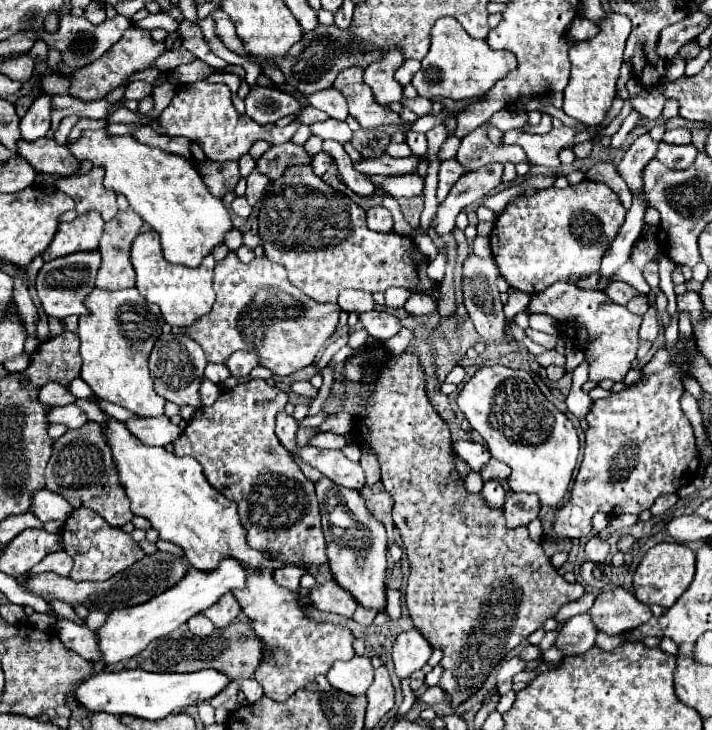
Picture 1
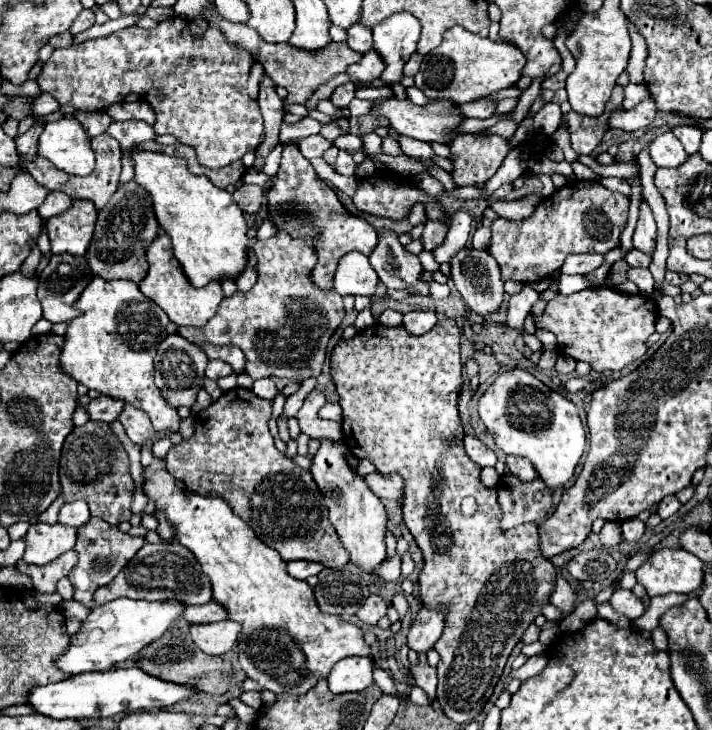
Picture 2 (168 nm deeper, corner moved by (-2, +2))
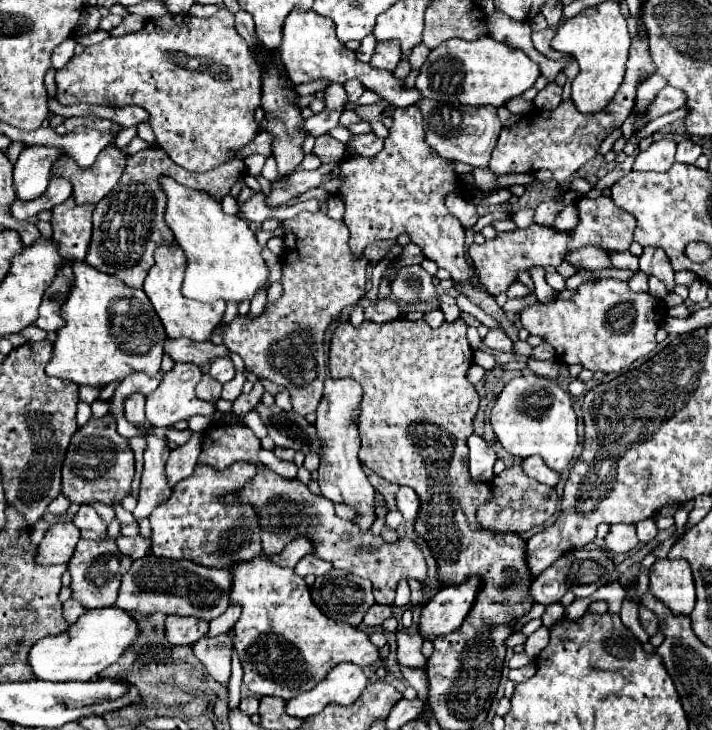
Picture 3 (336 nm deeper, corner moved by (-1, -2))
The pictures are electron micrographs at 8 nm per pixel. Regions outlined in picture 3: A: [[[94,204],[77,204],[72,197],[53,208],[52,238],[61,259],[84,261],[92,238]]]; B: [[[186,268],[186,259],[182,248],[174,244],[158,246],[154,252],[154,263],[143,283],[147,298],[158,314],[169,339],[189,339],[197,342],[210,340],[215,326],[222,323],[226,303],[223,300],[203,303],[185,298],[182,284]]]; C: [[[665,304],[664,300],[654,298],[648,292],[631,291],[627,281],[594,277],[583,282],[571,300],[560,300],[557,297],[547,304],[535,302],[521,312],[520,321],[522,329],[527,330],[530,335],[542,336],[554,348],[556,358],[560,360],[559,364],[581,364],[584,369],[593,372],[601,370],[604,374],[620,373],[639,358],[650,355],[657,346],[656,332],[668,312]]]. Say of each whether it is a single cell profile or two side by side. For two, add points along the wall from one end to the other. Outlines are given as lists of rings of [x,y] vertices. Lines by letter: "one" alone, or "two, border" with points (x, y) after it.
A: one
B: one
C: one

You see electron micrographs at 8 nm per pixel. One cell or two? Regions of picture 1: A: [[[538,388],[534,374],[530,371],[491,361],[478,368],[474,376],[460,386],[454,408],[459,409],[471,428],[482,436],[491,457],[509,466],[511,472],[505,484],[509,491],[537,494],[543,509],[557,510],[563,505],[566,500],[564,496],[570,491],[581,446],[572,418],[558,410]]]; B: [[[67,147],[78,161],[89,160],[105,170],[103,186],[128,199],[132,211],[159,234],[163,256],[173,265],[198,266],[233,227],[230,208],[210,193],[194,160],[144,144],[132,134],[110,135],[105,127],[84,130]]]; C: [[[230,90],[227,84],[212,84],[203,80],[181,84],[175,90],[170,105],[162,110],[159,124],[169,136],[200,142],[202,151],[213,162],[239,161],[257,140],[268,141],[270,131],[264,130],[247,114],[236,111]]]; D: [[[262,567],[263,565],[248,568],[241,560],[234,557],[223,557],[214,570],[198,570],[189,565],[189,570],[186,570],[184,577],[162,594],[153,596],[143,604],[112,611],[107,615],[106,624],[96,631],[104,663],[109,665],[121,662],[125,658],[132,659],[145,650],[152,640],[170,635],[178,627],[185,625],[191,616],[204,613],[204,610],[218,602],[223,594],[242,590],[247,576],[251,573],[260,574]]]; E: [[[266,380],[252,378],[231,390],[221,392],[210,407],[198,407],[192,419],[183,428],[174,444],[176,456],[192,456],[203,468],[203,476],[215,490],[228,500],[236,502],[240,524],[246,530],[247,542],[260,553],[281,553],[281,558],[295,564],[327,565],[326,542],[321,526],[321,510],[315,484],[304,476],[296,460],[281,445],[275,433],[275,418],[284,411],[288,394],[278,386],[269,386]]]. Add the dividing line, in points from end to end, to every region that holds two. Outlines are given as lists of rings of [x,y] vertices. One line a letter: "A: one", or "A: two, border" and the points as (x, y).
A: one
B: one
C: one
D: one
E: one

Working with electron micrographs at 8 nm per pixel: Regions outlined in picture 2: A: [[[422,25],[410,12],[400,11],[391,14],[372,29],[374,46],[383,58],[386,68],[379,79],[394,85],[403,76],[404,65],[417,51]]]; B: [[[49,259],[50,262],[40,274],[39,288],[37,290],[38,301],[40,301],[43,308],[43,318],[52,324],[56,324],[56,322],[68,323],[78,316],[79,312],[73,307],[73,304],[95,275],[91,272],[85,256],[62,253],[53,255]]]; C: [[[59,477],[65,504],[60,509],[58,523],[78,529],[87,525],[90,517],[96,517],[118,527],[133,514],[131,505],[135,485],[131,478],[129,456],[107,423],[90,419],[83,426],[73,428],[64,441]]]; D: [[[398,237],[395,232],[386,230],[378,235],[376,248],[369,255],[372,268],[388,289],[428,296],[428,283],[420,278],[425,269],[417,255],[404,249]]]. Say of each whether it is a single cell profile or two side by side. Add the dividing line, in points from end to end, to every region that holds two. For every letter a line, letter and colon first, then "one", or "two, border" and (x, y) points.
A: one
B: one
C: two, border (65, 503), (67, 501), (82, 500), (88, 506), (91, 516)
D: one

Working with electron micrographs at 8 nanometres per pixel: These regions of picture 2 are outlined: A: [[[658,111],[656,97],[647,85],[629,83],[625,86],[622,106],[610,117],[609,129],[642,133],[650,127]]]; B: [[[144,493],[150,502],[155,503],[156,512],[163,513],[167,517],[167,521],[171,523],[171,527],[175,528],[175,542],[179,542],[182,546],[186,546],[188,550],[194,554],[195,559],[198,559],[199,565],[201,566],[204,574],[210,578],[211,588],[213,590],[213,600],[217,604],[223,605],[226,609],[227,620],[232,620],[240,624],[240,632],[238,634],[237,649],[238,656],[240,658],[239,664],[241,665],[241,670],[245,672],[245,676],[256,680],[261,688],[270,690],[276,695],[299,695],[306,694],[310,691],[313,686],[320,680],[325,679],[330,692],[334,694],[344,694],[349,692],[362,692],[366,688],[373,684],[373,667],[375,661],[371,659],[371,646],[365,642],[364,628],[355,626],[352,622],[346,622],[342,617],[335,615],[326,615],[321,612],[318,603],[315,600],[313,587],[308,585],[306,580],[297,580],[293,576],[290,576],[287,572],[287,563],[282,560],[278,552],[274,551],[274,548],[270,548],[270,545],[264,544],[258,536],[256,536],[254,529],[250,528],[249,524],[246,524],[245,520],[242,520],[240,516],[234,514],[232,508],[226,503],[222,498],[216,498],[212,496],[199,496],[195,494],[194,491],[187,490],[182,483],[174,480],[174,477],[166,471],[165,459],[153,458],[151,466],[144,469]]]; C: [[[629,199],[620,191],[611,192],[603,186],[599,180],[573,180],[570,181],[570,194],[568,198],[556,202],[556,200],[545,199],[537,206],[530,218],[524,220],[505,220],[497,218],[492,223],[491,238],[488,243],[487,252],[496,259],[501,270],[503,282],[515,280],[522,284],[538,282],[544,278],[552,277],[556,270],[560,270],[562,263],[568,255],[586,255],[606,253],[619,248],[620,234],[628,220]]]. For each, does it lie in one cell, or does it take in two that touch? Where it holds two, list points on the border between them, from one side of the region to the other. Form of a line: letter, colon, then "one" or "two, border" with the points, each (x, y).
A: two, border (648, 90), (641, 100), (630, 109), (625, 110), (620, 107)
B: two, border (369, 657), (357, 655), (344, 657), (329, 670), (326, 678)
C: one

